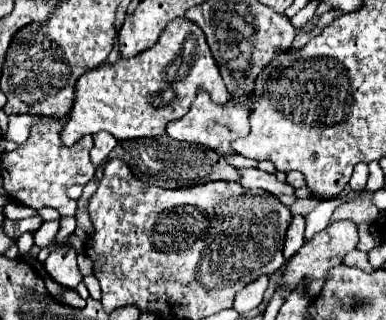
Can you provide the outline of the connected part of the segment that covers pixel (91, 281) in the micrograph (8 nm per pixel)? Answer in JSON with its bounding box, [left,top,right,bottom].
[84,275,102,301]

